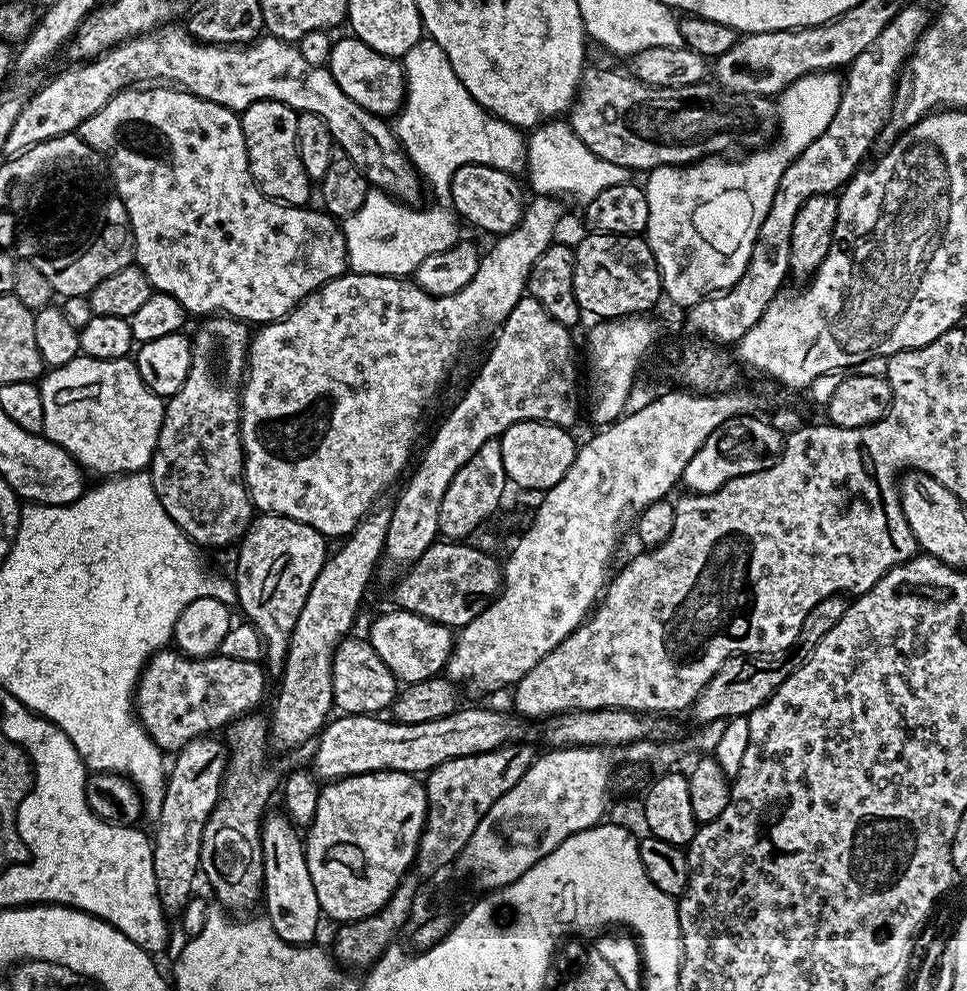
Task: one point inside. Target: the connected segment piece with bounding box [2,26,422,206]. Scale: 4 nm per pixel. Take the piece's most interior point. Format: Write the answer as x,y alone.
234,77

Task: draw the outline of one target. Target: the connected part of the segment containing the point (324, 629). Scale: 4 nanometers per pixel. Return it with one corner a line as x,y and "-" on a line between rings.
387,507
379,508
369,512
341,543
344,545
329,555
318,578
314,578
314,586
310,586
310,594
306,594
306,606
295,613
284,671
278,676
280,689
270,711
273,749
296,748
308,739
311,741
333,715
332,657
336,655
336,645
351,633
348,631
360,612
360,603
376,572
376,563
381,563
386,534
390,530
392,513

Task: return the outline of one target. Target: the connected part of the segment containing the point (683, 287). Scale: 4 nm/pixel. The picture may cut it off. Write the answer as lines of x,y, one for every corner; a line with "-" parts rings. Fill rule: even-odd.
836,70
830,72
811,72
802,78
798,78
790,87
784,89
778,97
778,139
771,146
765,146
759,150
752,150
747,154
741,155
744,156
741,160
732,160
736,158
701,158
687,164
671,164
670,166
653,168
647,173
648,184
645,183
643,185
646,202
650,202
650,218
648,219
646,239
650,250
654,254
654,258
658,262
660,287
663,295
667,297
667,299
669,296
674,303
681,304
681,309
687,310
693,308
698,302
707,300
710,296
715,296
724,292
727,288
732,288
738,282
738,278
742,278
742,274
750,262
750,254
754,250
754,242
758,238
758,230
770,210
770,202
774,200
774,194
780,185
782,174
788,169
789,164
791,164
797,156
802,154
802,150
806,150
806,146
810,146
810,142
817,140
822,134
822,130
826,130
826,126
830,124
830,118
834,118
834,110
838,108
841,87
842,76
841,73

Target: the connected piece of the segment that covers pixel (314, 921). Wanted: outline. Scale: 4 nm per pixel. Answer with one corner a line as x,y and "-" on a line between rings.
269,815
260,830
264,855
264,890
262,893
263,915
270,922
274,934
287,944
308,946
313,943
320,928
322,913
318,894
314,894
314,882
310,878
308,863
304,857
305,841
298,833
297,825
287,815

